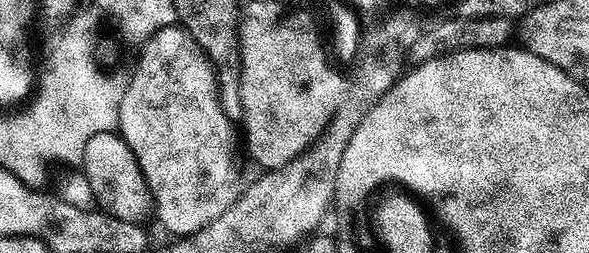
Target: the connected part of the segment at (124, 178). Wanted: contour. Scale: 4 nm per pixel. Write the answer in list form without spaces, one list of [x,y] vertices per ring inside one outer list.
[[[114,131],[112,133],[104,133],[103,135],[94,135],[87,143],[87,151],[83,151],[80,168],[85,174],[87,183],[91,183],[94,202],[104,212],[111,214],[115,219],[136,221],[138,223],[148,222],[148,217],[152,218],[154,216],[153,196],[149,190],[147,179],[135,159],[131,147],[127,147],[127,143],[121,138],[120,132]]]

